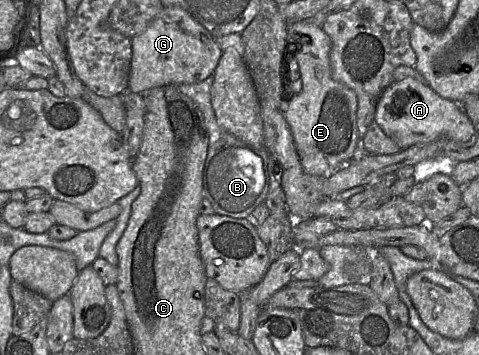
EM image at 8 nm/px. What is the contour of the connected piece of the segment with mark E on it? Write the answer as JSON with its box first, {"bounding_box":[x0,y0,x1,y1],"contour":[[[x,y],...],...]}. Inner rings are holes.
{"bounding_box":[283,20,360,177],"contour":[[[300,20],[288,24],[285,47],[286,71],[293,70],[293,90],[287,102],[283,99],[285,119],[292,132],[302,167],[310,174],[327,177],[353,159],[360,135],[357,126],[358,99],[356,93],[332,77],[330,65],[331,39],[322,26]],[[289,41],[295,44],[288,50]]]}

